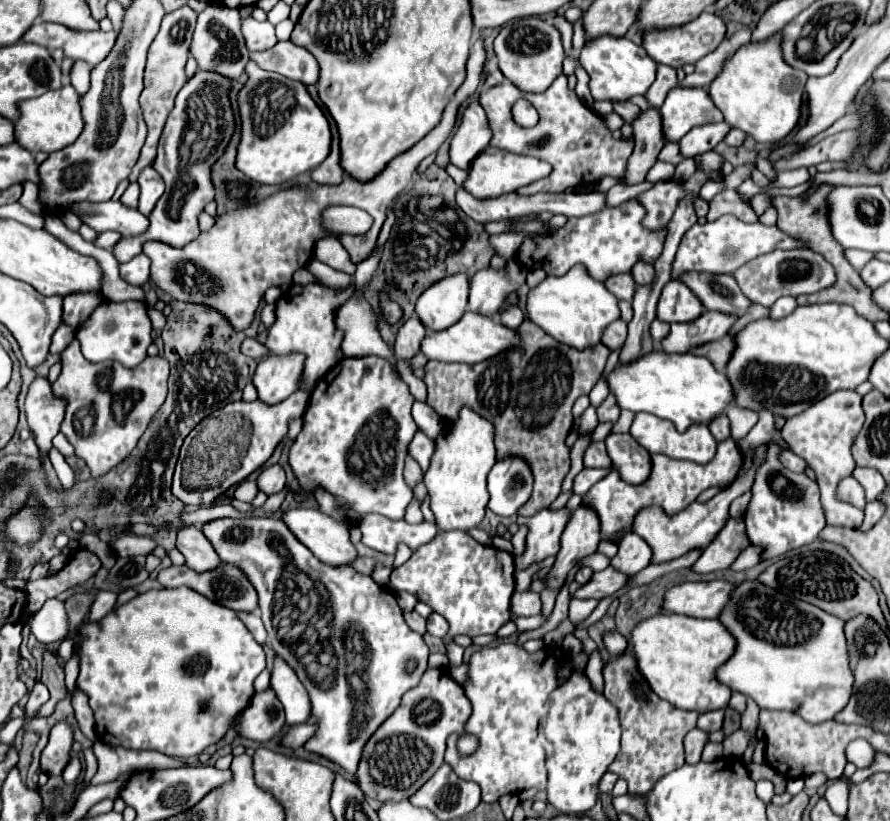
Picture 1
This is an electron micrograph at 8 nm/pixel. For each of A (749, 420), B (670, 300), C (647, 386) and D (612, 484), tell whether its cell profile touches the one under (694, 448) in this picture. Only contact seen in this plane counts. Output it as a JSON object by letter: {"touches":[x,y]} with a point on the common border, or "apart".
{"A":"apart","B":"apart","C":{"touches":[671,421]},"D":{"touches":[662,454]}}

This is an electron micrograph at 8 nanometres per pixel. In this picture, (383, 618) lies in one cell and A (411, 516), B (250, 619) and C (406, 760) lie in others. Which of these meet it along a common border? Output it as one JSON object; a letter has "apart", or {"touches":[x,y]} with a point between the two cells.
{"A":"apart","B":{"touches":[261,619]},"C":{"touches":[386,719]}}

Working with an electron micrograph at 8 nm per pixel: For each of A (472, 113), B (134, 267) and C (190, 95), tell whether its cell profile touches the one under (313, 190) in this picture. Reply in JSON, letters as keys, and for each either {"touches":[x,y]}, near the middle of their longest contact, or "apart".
{"A":{"touches":[454,130]},"B":{"touches":[150,264]},"C":{"touches":[169,244]}}

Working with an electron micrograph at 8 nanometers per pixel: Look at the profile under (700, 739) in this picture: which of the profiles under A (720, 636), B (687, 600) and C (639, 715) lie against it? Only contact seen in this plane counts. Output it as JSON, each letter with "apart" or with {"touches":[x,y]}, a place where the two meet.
{"A":"apart","B":"apart","C":{"touches":[683,744]}}

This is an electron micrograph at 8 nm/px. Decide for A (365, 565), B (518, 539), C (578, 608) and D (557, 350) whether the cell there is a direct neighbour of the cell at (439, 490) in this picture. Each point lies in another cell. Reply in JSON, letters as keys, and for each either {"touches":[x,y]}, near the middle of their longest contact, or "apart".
{"A":"apart","B":"apart","C":"apart","D":{"touches":[483,417]}}

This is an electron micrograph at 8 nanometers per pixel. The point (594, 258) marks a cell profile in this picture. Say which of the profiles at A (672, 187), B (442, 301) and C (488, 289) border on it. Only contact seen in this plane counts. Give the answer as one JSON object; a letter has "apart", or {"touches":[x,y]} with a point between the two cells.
{"A":{"touches":[645,216]},"B":"apart","C":{"touches":[521,263]}}

